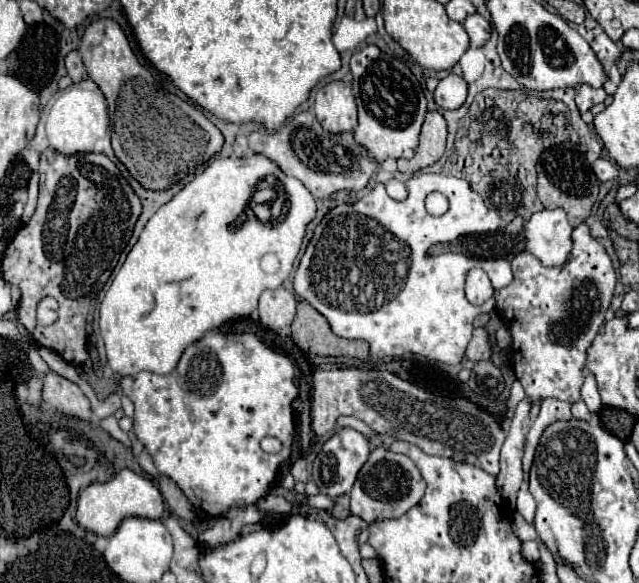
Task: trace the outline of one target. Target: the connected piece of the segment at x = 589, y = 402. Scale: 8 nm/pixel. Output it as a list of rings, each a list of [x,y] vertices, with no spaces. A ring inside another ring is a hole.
[[[587,373],[587,377],[585,377],[585,383],[581,387],[581,399],[585,401],[585,405],[589,407],[591,413],[597,413],[601,409],[601,397],[599,397],[597,381],[595,381],[593,373]]]

